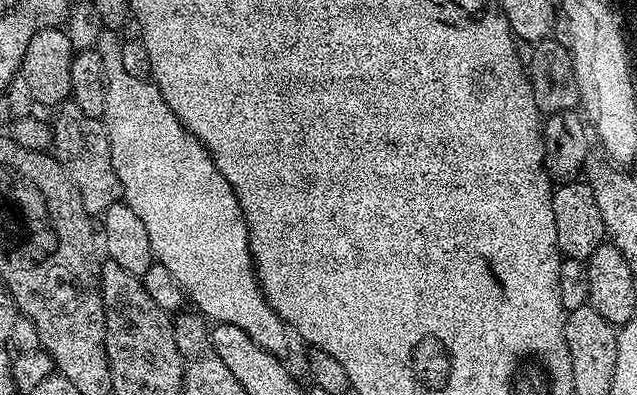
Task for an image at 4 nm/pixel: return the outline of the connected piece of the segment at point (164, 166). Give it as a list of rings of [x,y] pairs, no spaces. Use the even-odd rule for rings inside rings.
[[[102,30],[95,45],[95,50],[99,54],[101,69],[105,75],[105,114],[103,119],[107,130],[107,142],[111,146],[111,166],[115,166],[115,174],[121,183],[121,194],[124,203],[129,204],[131,210],[135,210],[135,215],[140,218],[144,228],[147,229],[147,238],[151,238],[154,261],[163,265],[169,271],[171,278],[175,278],[175,282],[187,297],[188,303],[190,300],[193,303],[190,305],[200,312],[206,321],[239,326],[239,330],[244,330],[251,337],[251,342],[263,346],[263,350],[267,350],[272,356],[284,357],[284,352],[289,348],[291,332],[287,325],[281,321],[279,314],[275,314],[275,310],[271,310],[271,306],[265,301],[264,294],[261,293],[261,283],[257,281],[257,269],[253,266],[253,251],[249,248],[249,227],[245,225],[243,210],[235,198],[235,190],[231,186],[231,182],[227,182],[227,178],[223,178],[223,174],[219,174],[212,156],[202,146],[200,140],[197,140],[187,131],[183,126],[183,122],[179,122],[175,110],[171,110],[171,106],[167,106],[163,94],[158,90],[152,79],[135,78],[135,74],[127,74],[123,70],[121,59],[122,41],[120,39],[117,40],[117,36],[118,33],[116,31]]]

